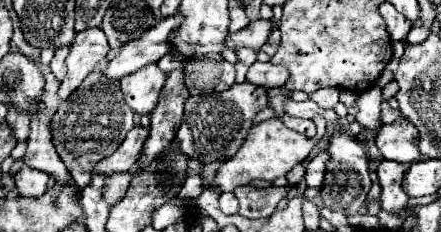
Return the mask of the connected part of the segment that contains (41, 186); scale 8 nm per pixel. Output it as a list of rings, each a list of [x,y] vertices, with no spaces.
[[[24,166],[16,176],[16,194],[20,198],[40,198],[48,190],[48,176],[44,172],[36,172],[34,168]]]

